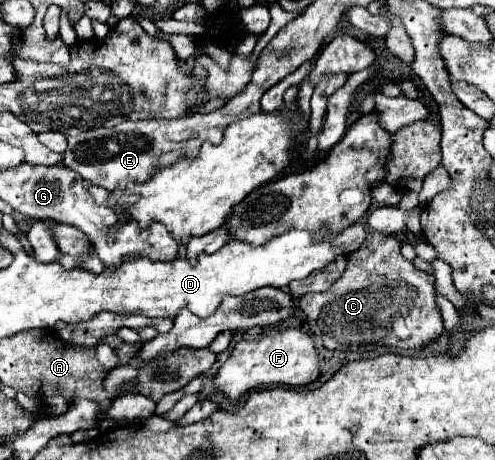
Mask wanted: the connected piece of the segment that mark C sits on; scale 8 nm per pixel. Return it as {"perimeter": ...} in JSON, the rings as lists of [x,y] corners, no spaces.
{"perimeter":[[[370,232],[364,246],[348,256],[348,266],[342,278],[336,280],[330,290],[318,294],[304,294],[298,304],[312,332],[322,338],[322,344],[328,350],[352,350],[370,344],[392,346],[398,350],[422,350],[444,334],[442,314],[436,304],[434,276],[416,270],[408,260],[404,260],[400,254],[400,242],[394,236],[378,232]]]}

